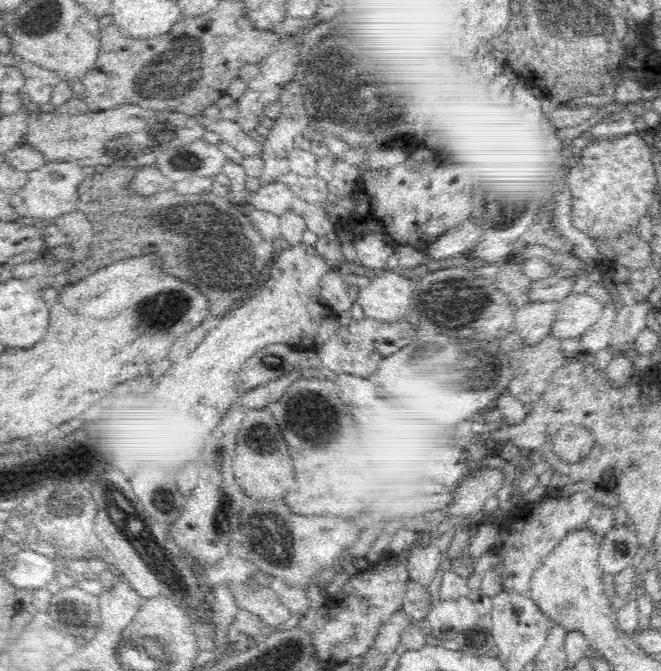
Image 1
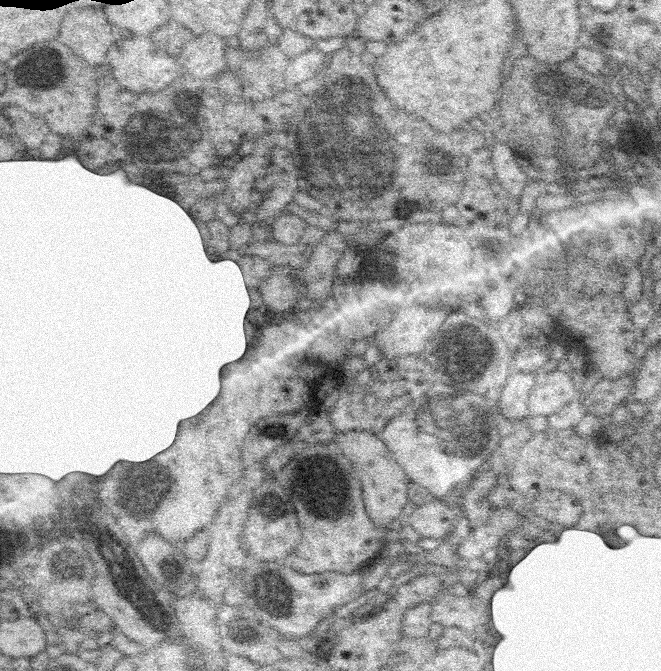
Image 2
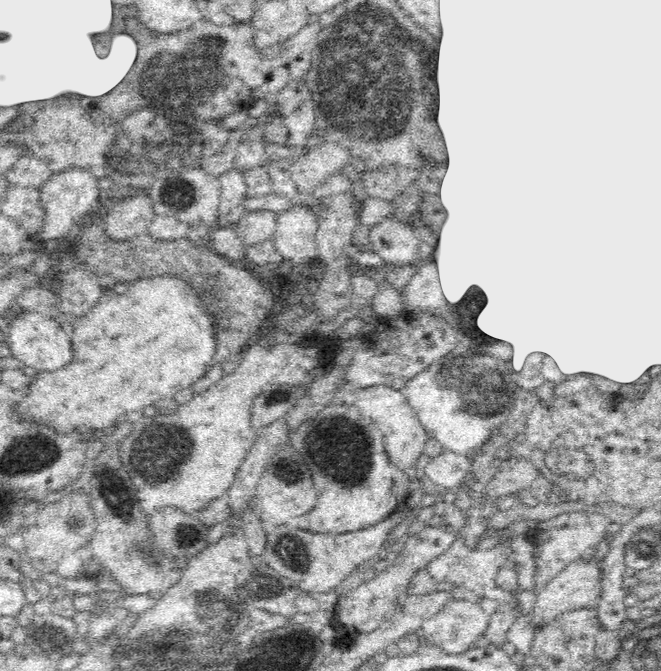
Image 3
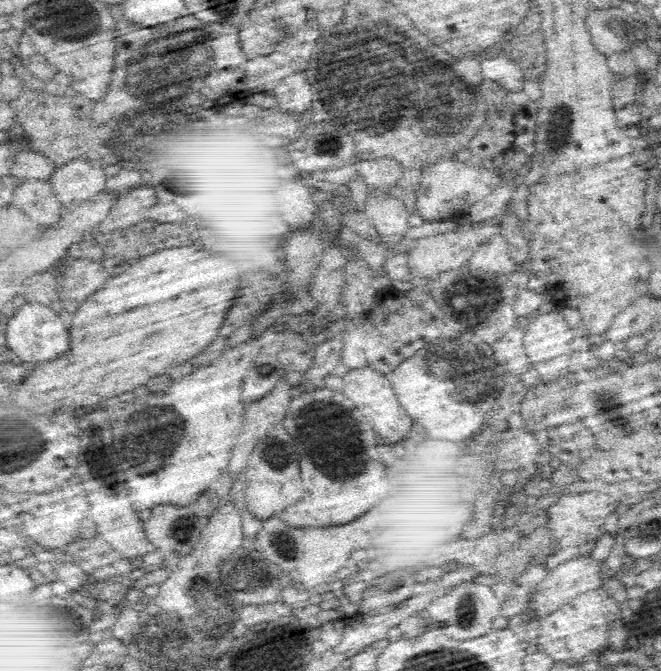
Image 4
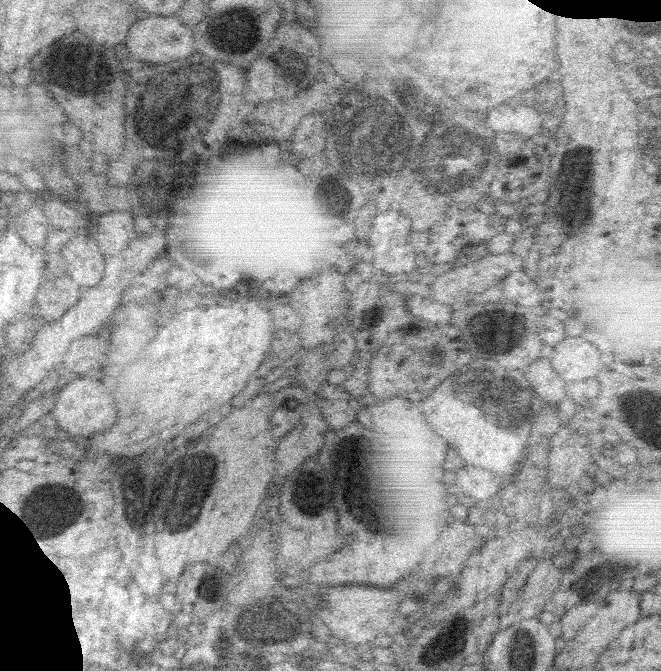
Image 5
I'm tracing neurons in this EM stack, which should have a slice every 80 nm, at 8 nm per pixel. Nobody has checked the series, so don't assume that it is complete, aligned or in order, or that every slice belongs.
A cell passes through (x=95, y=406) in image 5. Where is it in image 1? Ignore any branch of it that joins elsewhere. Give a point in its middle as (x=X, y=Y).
(x=17, y=314)

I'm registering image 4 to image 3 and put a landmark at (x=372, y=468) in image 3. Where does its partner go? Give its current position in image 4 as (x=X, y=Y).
(x=359, y=453)

